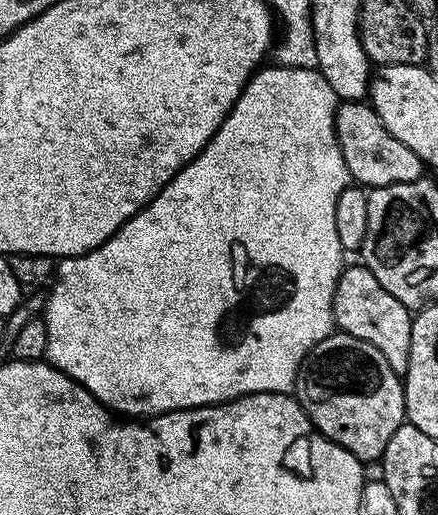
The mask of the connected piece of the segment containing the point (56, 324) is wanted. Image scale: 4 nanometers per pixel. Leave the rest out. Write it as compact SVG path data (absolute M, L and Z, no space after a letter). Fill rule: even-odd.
M259 67L250 77L234 109L198 157L181 168L168 186L159 190L146 207L126 221L116 235L96 250L57 261L56 275L49 285L44 309L48 326L46 360L68 374L68 378L82 384L111 413L126 418L149 418L189 408L207 408L210 404L226 404L229 400L257 392L289 393L312 346L335 331L334 291L344 267L344 249L336 234L336 202L351 183L350 171L340 154L334 129L334 115L340 101L332 86L328 86L328 78L324 78L317 67L266 67Z

